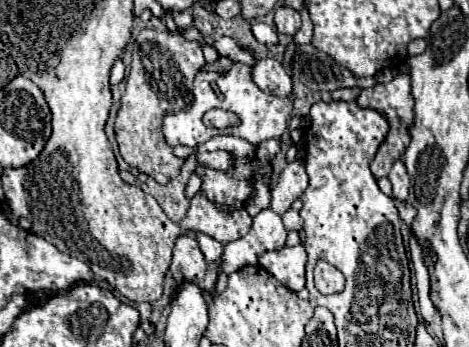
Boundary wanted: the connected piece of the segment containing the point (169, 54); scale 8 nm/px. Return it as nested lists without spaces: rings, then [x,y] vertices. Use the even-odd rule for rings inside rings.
[[[143,29],[133,43],[131,75],[127,91],[121,97],[121,109],[115,121],[115,133],[121,157],[139,173],[147,173],[161,185],[175,179],[185,163],[173,155],[173,149],[163,137],[163,117],[169,111],[183,109],[193,99],[193,79],[205,67],[203,51],[197,41],[185,41],[181,33],[161,33]]]

